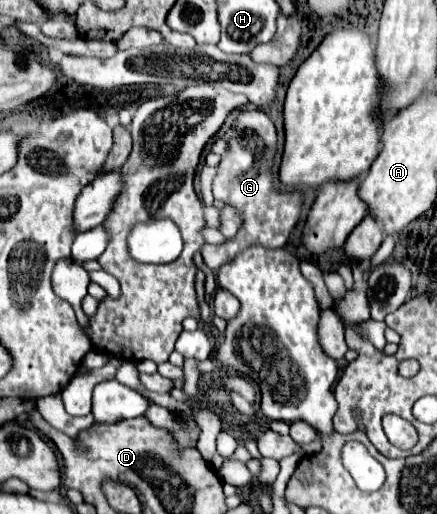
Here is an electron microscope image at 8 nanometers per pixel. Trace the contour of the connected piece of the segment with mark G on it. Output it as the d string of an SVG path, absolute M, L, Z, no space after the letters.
M262 109L238 111L236 117L236 137L228 141L228 151L222 155L222 161L216 167L216 175L212 181L212 193L224 205L234 207L240 213L242 225L232 239L226 239L222 245L204 245L202 257L206 265L216 271L222 263L238 255L242 249L250 245L264 245L270 249L284 247L292 229L300 217L302 197L298 193L276 193L272 189L272 159L276 155L276 129L270 117Z

